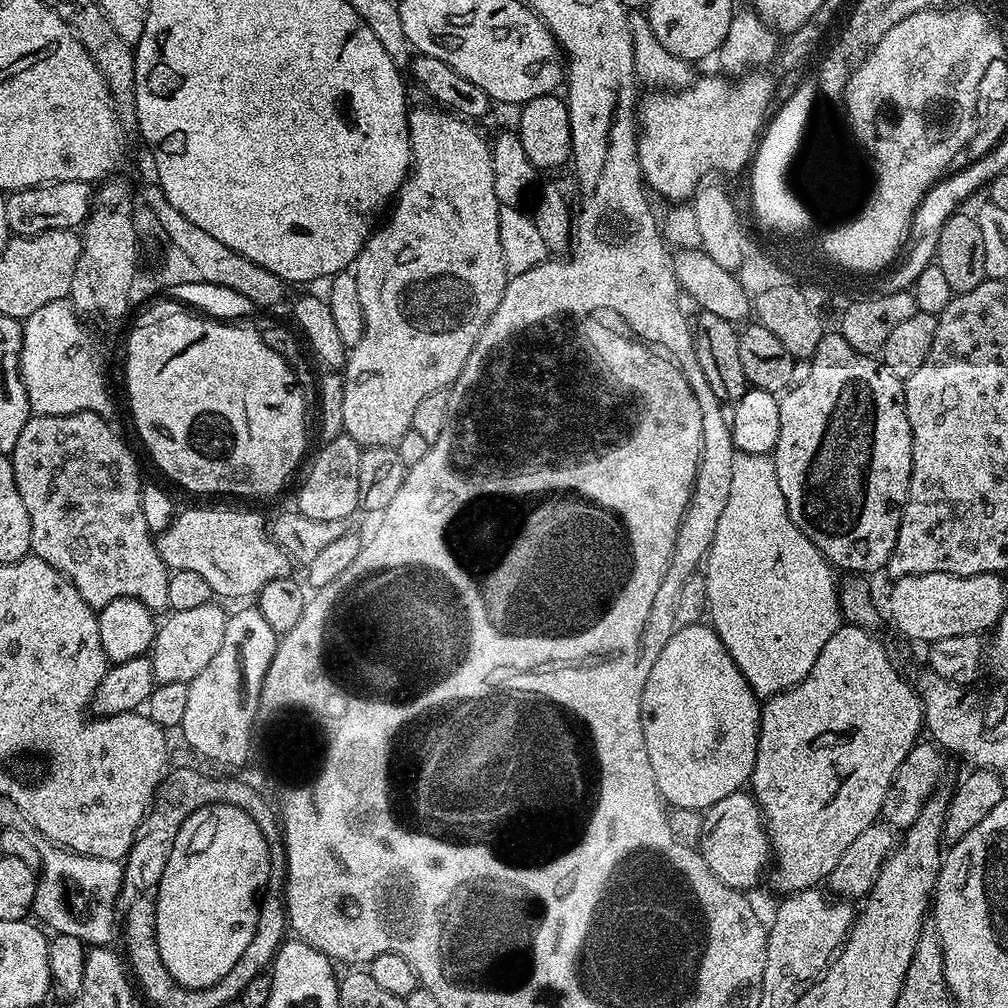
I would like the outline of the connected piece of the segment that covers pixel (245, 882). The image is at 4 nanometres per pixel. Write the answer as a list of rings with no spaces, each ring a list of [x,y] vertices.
[[[236,802],[207,804],[196,808],[172,838],[170,858],[154,889],[156,903],[156,942],[162,966],[175,984],[184,988],[208,988],[226,978],[254,937],[259,921],[258,897],[268,878],[266,838],[258,823]]]

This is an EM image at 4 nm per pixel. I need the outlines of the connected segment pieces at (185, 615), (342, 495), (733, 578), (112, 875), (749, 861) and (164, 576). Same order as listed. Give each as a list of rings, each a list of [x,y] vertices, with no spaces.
[[[209,602],[202,606],[194,606],[194,610],[172,612],[156,629],[156,637],[150,649],[150,659],[154,666],[154,678],[157,684],[166,682],[182,682],[187,684],[206,666],[210,666],[210,658],[218,654],[218,646],[222,646],[222,634],[226,634],[226,612]]]
[[[347,434],[335,436],[332,440],[321,443],[320,453],[312,460],[308,468],[308,477],[296,496],[295,507],[306,518],[318,518],[318,522],[347,521],[348,516],[358,512],[358,462],[361,445],[352,441]]]
[[[736,452],[730,498],[726,498],[702,575],[706,582],[710,626],[757,697],[767,698],[802,682],[810,674],[810,666],[814,666],[818,654],[822,654],[822,646],[840,629],[840,592],[835,574],[833,565],[788,517],[786,498],[782,498],[782,489],[778,487],[771,455]]]
[[[28,828],[23,831],[41,858],[35,888],[32,912],[43,925],[58,934],[70,934],[88,946],[111,943],[114,934],[116,900],[124,880],[123,863],[118,860],[79,855],[50,843],[40,831]]]
[[[744,790],[726,794],[722,802],[714,802],[707,808],[703,820],[698,851],[706,866],[710,866],[712,873],[728,888],[754,887],[770,864],[768,830],[756,797]]]
[[[75,412],[65,416],[37,416],[29,415],[26,426],[22,426],[22,434],[18,434],[18,442],[14,442],[14,450],[10,453],[14,482],[18,486],[18,494],[22,494],[22,506],[26,506],[26,514],[30,514],[30,549],[31,555],[42,558],[42,562],[50,562],[54,570],[58,570],[82,594],[90,607],[97,610],[110,606],[118,598],[134,598],[153,610],[168,608],[166,586],[170,575],[169,568],[162,562],[154,543],[153,533],[148,531],[146,518],[142,518],[142,504],[140,502],[140,468],[132,457],[130,449],[124,445],[124,440],[107,424],[105,417],[98,412]]]

